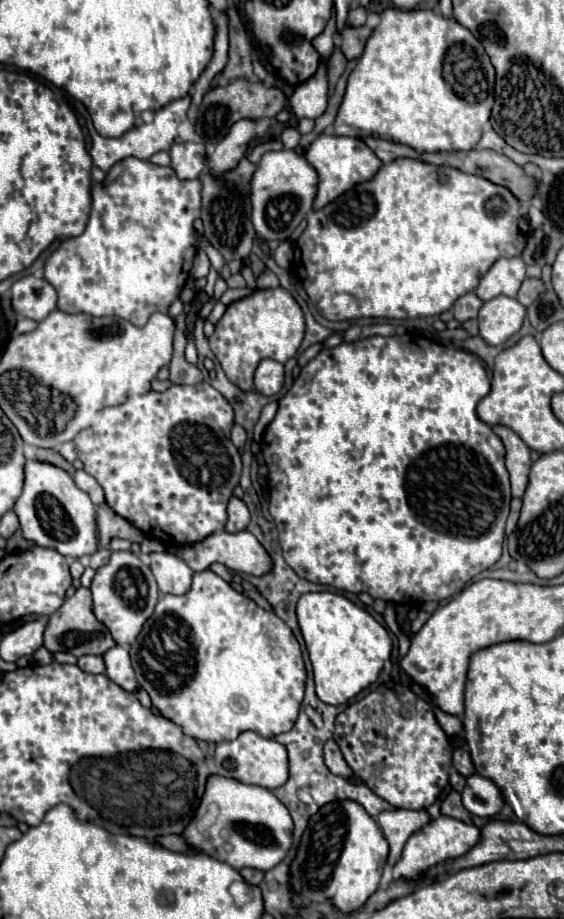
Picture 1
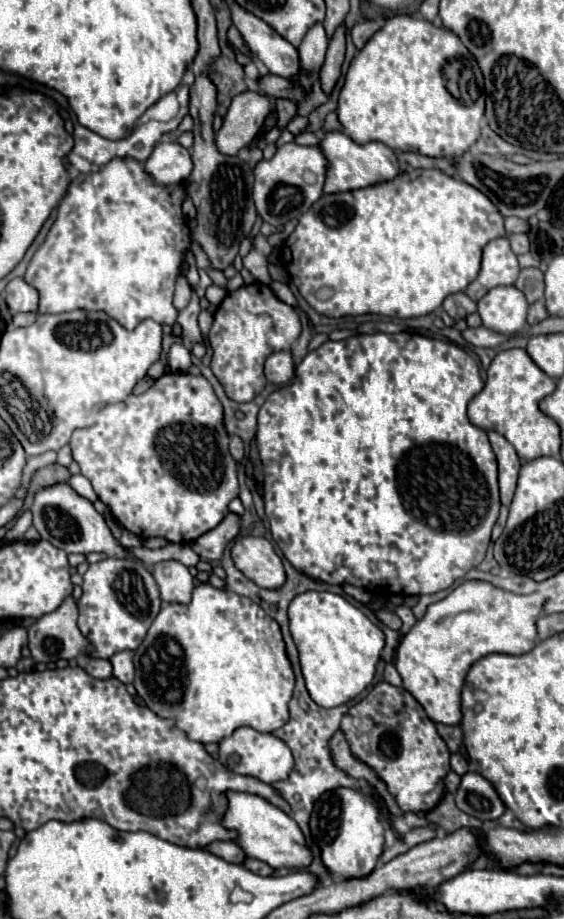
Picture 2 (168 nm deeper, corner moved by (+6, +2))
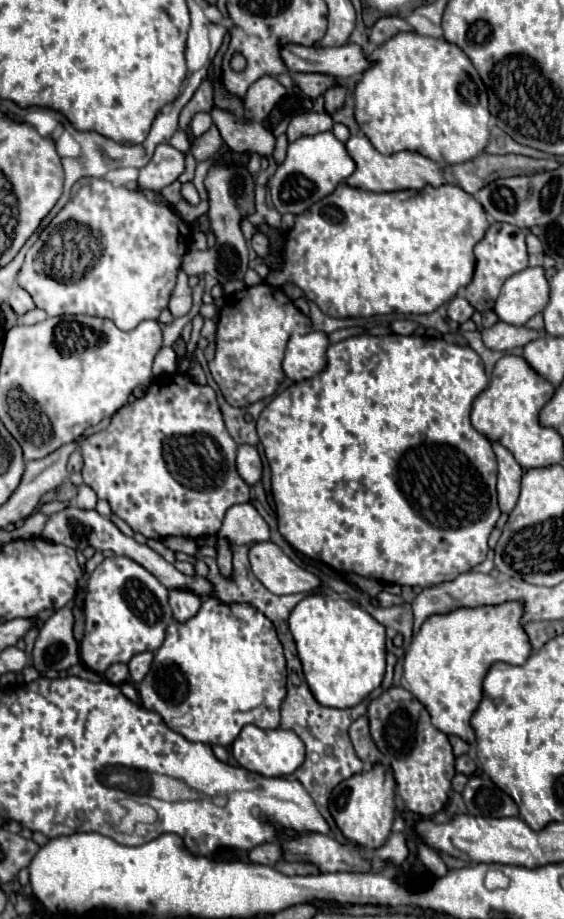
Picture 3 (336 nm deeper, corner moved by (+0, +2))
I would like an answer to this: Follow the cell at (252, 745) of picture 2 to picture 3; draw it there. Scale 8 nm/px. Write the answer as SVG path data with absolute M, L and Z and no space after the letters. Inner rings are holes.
M244 726L232 744L232 754L236 762L248 772L260 776L288 776L304 762L304 742L296 736L294 730L262 730L258 726Z

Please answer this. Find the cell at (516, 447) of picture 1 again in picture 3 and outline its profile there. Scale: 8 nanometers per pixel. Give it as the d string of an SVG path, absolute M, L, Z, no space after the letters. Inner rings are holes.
M494 442L492 448L498 458L498 506L502 512L508 514L516 506L520 496L522 468L502 444Z

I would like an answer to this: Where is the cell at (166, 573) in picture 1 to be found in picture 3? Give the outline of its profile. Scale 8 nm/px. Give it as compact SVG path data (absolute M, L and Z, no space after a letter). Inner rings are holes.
M170 590L170 606L174 610L176 622L188 622L188 618L194 618L200 610L202 598L198 598L192 592L186 590Z

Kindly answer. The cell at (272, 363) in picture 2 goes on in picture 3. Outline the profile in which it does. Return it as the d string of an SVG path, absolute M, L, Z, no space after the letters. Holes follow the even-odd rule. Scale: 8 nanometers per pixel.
M312 330L308 334L292 334L284 356L284 372L290 380L306 380L326 368L328 334Z

